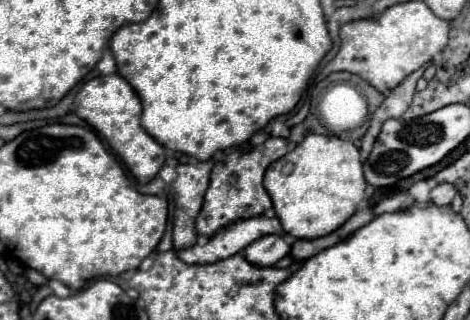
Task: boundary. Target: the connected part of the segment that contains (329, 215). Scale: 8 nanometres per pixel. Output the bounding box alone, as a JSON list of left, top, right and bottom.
[265,135,365,239]

